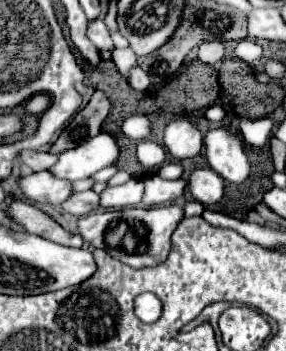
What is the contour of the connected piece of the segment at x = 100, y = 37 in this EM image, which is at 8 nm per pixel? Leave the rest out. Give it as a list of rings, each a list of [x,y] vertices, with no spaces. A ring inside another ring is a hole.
[[[101,18],[89,22],[89,26],[87,26],[87,38],[89,38],[99,50],[111,50],[111,48],[113,48],[113,42],[111,42],[111,38],[109,38],[109,30],[107,30],[107,26],[103,24]]]

